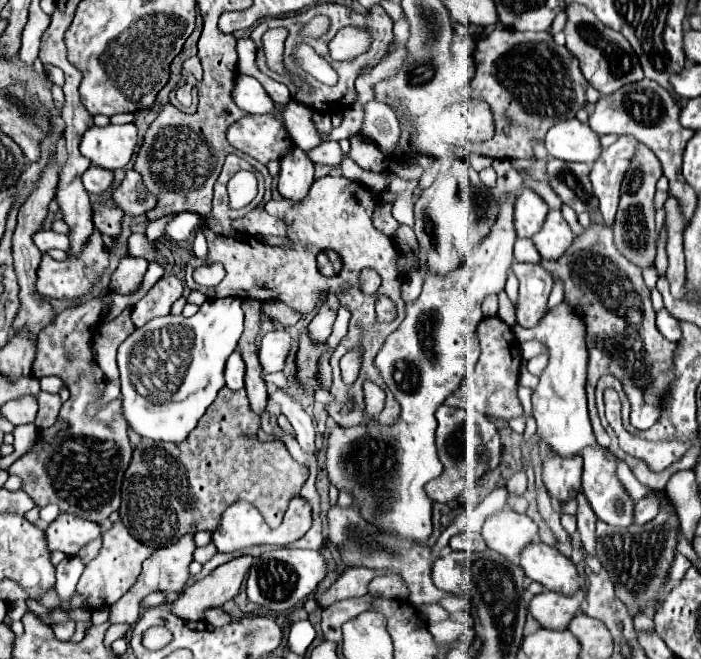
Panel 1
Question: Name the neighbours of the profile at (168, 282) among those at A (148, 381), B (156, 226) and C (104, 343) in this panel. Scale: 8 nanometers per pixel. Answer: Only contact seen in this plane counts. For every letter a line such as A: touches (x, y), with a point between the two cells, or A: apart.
A: touches (152, 318)
B: apart
C: touches (131, 319)

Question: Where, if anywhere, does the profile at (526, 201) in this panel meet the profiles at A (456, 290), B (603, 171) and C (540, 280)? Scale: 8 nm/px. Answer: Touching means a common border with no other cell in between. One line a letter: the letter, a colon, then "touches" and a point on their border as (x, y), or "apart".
A: touches (513, 216)
B: apart
C: apart

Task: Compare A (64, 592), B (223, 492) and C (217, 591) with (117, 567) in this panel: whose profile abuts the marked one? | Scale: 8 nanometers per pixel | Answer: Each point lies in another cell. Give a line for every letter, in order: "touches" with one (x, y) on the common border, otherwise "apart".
A: touches (76, 584)
B: touches (133, 536)
C: apart

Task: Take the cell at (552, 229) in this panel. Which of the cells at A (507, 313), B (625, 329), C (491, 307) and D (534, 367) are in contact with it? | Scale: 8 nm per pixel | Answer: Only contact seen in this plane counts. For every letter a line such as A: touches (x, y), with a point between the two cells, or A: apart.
A: apart
B: touches (569, 245)
C: apart
D: apart

